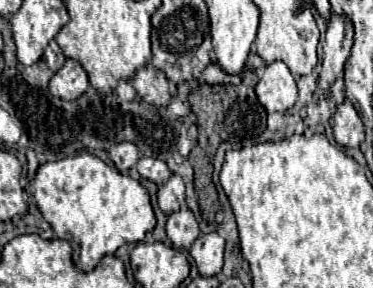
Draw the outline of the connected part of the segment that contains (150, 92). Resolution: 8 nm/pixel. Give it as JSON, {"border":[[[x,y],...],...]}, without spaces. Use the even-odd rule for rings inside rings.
{"border":[[[152,64],[138,68],[132,84],[136,92],[150,104],[166,106],[170,102],[170,82],[168,78],[164,78],[164,72],[156,70]]]}

